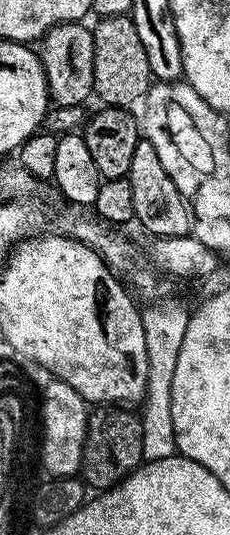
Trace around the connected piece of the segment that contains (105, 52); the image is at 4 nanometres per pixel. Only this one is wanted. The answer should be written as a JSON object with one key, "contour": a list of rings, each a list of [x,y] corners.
{"contour":[[[130,16],[99,17],[91,29],[93,37],[93,83],[94,96],[100,97],[102,104],[107,107],[131,107],[131,104],[142,102],[147,89],[153,83],[149,59],[145,59],[145,47],[137,36],[137,27]]]}

